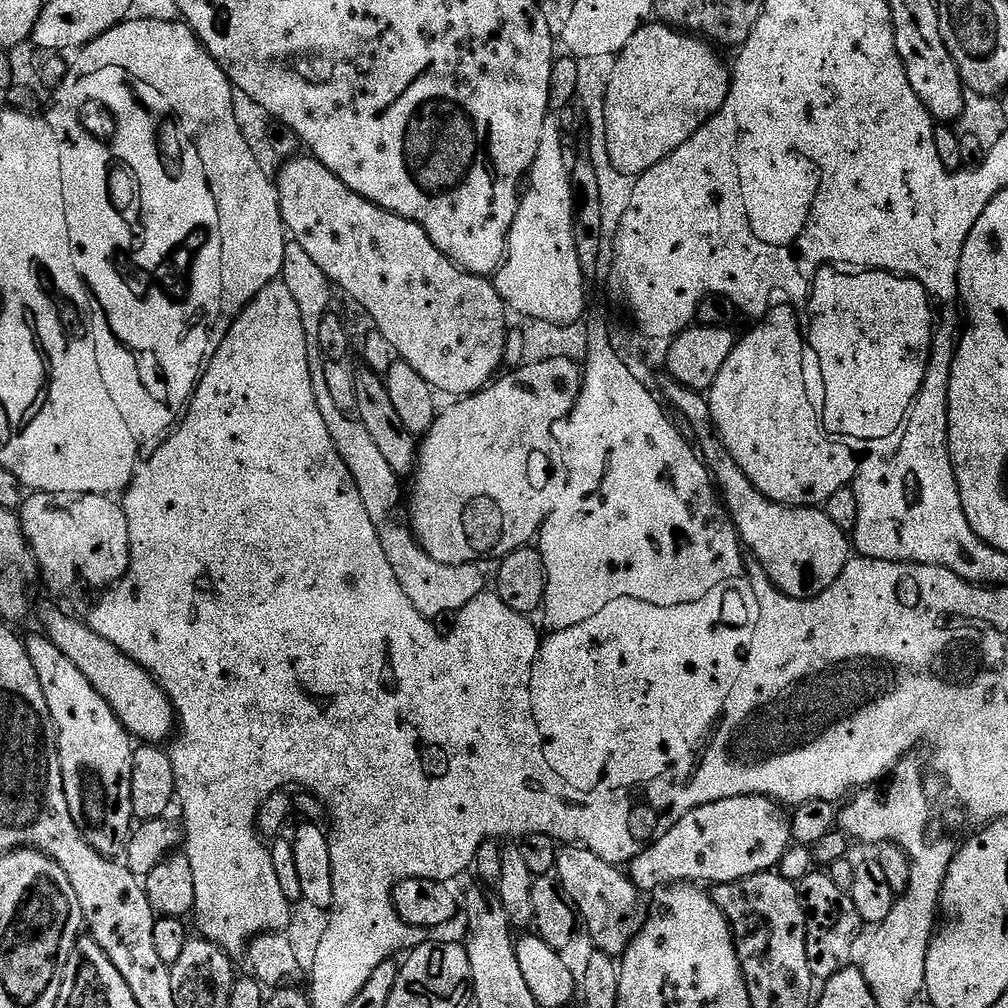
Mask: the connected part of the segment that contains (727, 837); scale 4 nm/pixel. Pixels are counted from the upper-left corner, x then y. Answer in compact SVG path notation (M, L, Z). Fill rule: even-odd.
M739 796L703 804L690 810L686 818L635 856L626 871L634 886L644 894L685 882L719 886L757 876L759 872L771 872L793 843L792 821L783 810L777 801L767 796Z

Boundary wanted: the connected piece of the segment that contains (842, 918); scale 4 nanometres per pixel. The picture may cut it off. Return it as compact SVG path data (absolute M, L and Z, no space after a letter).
M813 870L806 878L799 880L798 887L804 901L804 910L808 914L806 958L810 962L813 977L823 982L853 963L852 951L856 948L862 921L851 895L839 889L827 871Z

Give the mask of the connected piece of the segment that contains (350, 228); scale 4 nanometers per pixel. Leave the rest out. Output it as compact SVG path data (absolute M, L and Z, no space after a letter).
M300 154L295 158L289 159L280 168L279 175L275 177L274 183L276 185L276 192L280 196L280 213L284 219L287 235L314 258L319 269L329 277L331 283L339 291L341 288L350 299L357 300L372 315L372 320L376 323L373 324L375 331L382 334L382 337L391 346L393 353L401 361L407 361L433 390L440 394L441 392L445 392L446 395L452 396L451 398L463 398L480 391L481 388L485 387L501 371L499 368L505 363L504 343L506 342L506 336L510 328L508 324L504 325L504 312L506 313L505 302L491 279L475 276L457 268L456 263L450 257L442 254L438 250L438 246L434 246L434 242L430 242L426 230L422 230L420 224L415 224L412 220L402 218L393 212L387 212L387 210L380 208L374 202L370 202L366 198L354 194L354 190L347 188L334 173L326 170L326 166L322 166L322 162L318 162L311 155Z

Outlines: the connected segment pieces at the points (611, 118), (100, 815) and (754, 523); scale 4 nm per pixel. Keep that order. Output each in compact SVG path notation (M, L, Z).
M663 22L645 23L634 38L618 53L616 69L609 80L602 121L602 141L608 148L610 162L622 174L639 178L643 172L678 150L726 102L730 68L720 61L721 53L709 41L669 28Z
M36 632L23 641L57 731L63 790L71 817L94 850L109 858L119 857L134 824L133 739L90 680L43 633Z
M668 382L663 399L673 404L683 420L690 422L691 435L700 439L698 452L728 509L741 545L756 556L772 585L795 600L812 600L822 595L842 574L850 559L849 537L819 507L789 508L786 504L775 504L756 489L754 482L742 474L738 462L726 450L716 430L716 423L705 393L695 392L675 382Z

